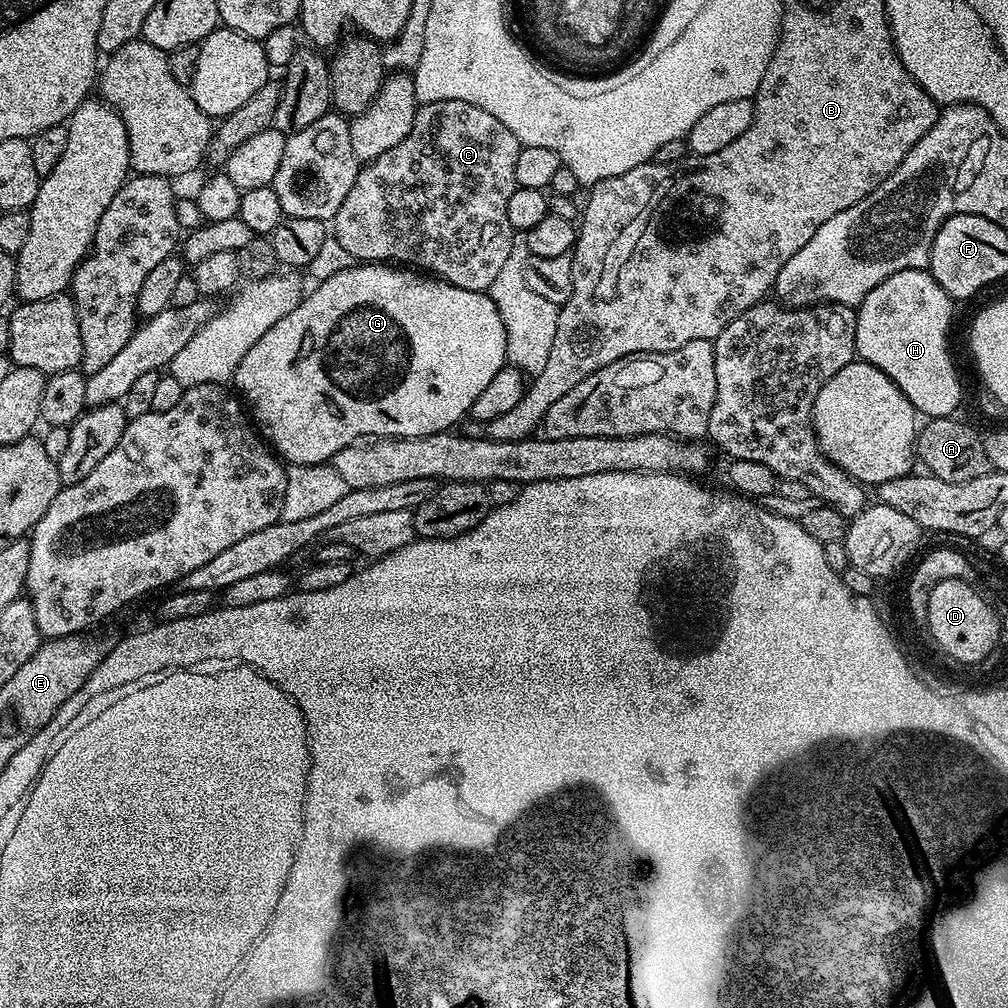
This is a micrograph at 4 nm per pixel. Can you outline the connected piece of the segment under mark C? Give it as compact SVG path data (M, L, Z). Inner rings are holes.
M447 100L446 102L430 102L420 104L416 110L414 126L410 126L410 134L398 142L398 146L393 146L391 150L386 150L378 158L367 161L361 167L360 173L354 178L354 186L350 186L350 194L346 194L342 206L338 206L338 214L330 221L330 232L334 237L334 244L341 248L351 259L356 262L395 262L400 266L411 266L416 270L423 270L448 284L462 286L462 290L474 290L475 292L487 292L488 287L498 278L502 271L502 265L506 263L506 258L510 258L512 249L512 237L514 235L510 226L510 218L506 218L506 205L510 203L510 194L514 194L516 189L516 179L514 178L514 165L518 162L518 154L522 145L494 114L489 114L482 110L482 106L470 106L470 102L458 102L457 100Z

